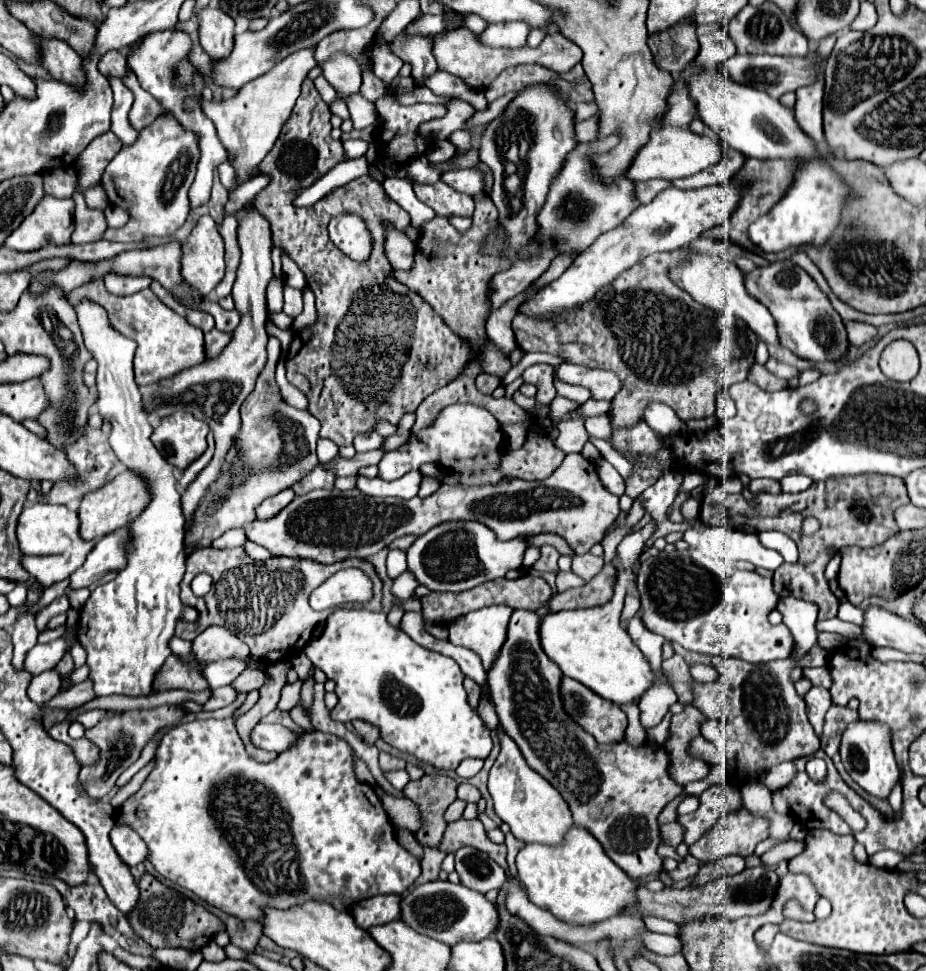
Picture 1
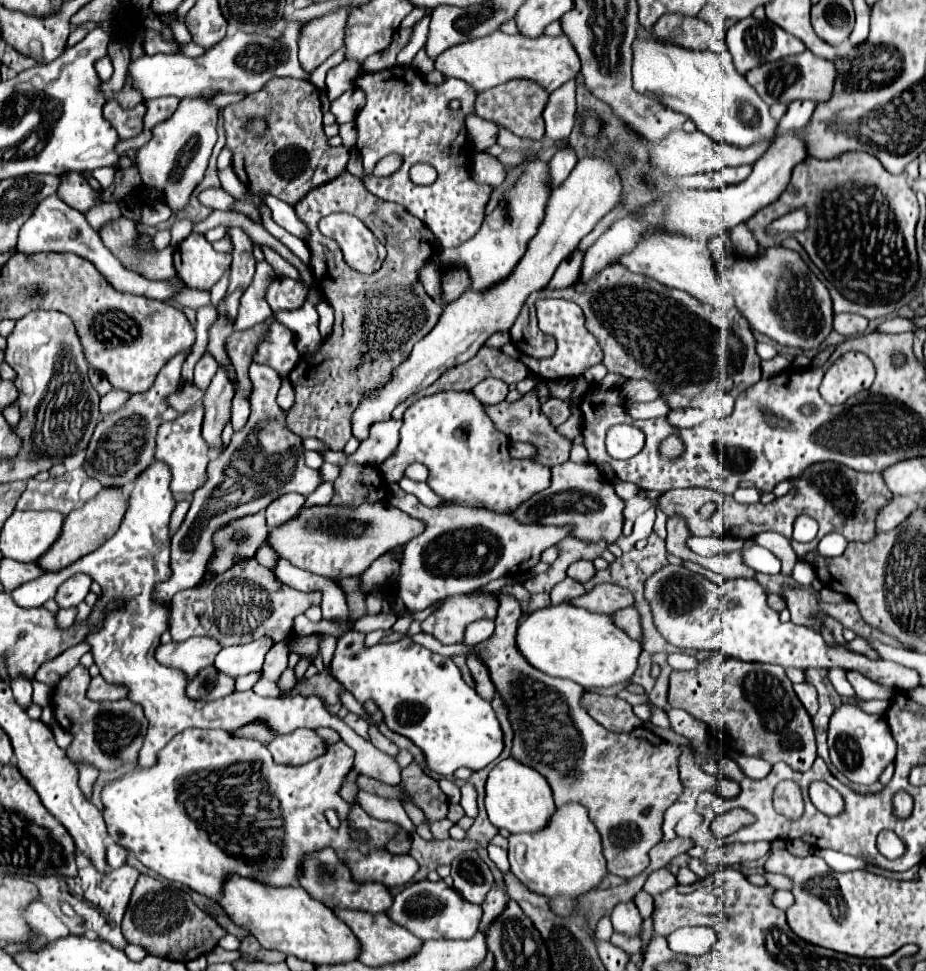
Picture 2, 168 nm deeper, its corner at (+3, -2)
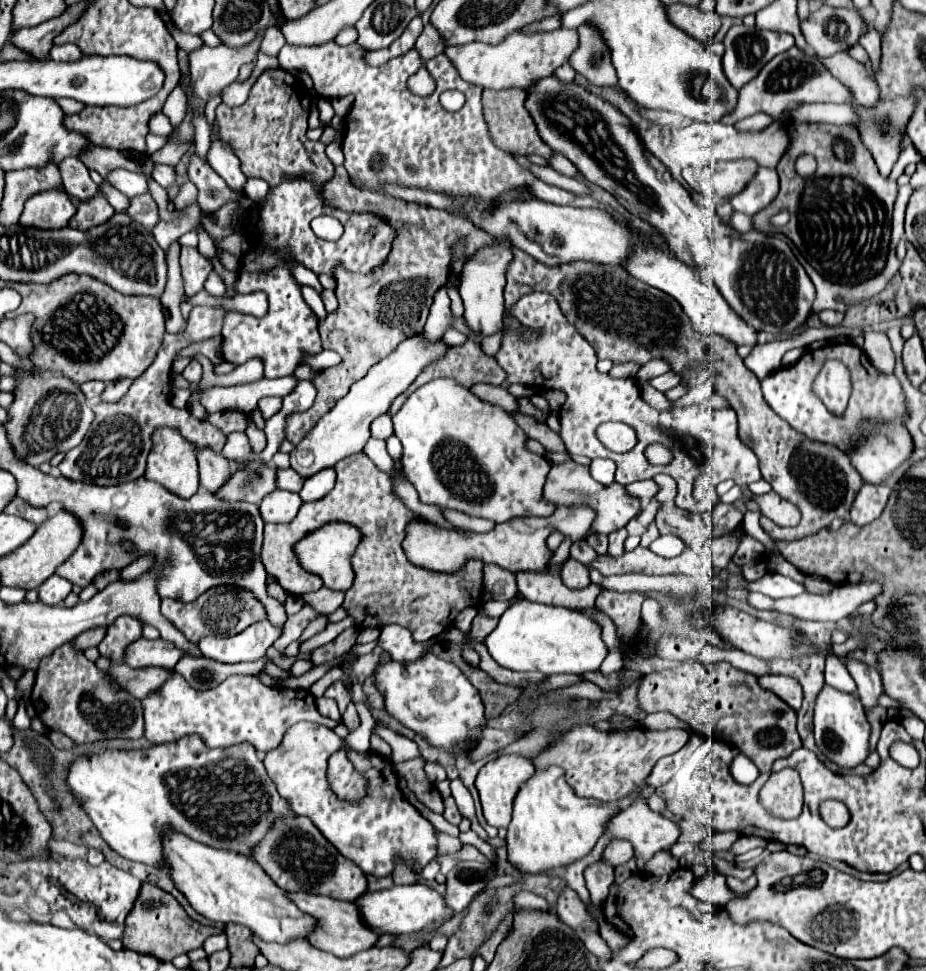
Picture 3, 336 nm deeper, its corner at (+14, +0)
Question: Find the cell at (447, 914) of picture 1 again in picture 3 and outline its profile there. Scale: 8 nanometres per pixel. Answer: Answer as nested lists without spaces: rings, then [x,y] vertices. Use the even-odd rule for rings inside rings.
[[[420,882],[412,886],[392,886],[380,892],[366,892],[354,904],[358,904],[366,924],[370,924],[370,928],[374,928],[378,934],[416,934],[436,922],[446,922],[452,916],[452,908],[446,904],[444,896]]]

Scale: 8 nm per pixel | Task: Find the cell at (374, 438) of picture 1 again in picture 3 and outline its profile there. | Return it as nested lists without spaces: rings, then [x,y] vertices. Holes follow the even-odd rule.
[[[334,468],[320,470],[318,474],[310,476],[304,482],[304,488],[300,490],[300,498],[304,502],[312,502],[312,500],[318,500],[318,498],[326,496],[334,488],[334,480],[336,480],[336,470]]]

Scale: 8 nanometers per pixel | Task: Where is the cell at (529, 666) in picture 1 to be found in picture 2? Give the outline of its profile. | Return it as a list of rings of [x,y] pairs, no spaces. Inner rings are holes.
[[[499,594],[495,632],[485,642],[475,646],[443,646],[441,642],[431,640],[431,634],[423,632],[415,634],[411,640],[443,656],[477,652],[509,706],[509,718],[515,730],[513,758],[545,776],[557,806],[563,802],[581,802],[589,810],[589,818],[603,838],[607,872],[621,878],[633,878],[647,868],[647,854],[663,836],[663,812],[683,792],[679,782],[681,752],[645,726],[625,734],[611,734],[597,724],[581,706],[585,694],[583,686],[563,678],[545,676],[525,662],[515,648],[519,620],[519,600],[511,594]]]

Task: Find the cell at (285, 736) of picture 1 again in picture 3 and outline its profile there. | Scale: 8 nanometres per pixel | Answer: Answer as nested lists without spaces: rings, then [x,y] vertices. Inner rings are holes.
[[[298,722],[284,734],[280,746],[264,756],[264,766],[280,796],[290,800],[292,810],[310,818],[336,850],[356,862],[366,874],[390,874],[394,870],[396,854],[402,854],[408,866],[412,866],[412,858],[418,858],[420,866],[426,866],[436,856],[434,826],[402,796],[392,764],[374,752],[350,752],[352,764],[366,778],[368,788],[364,798],[348,802],[338,798],[326,780],[326,760],[336,748],[342,748],[342,738],[338,738],[330,728]]]

